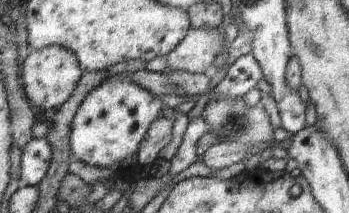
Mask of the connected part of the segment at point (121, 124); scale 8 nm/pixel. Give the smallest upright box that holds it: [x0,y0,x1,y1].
[70,74,166,169]

